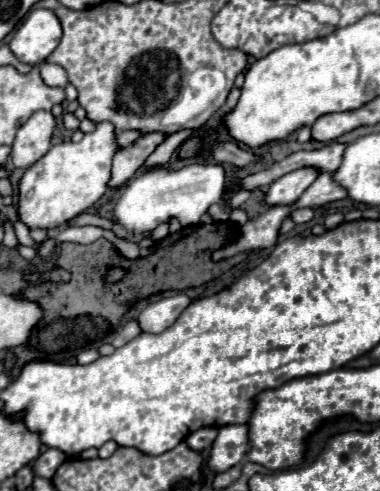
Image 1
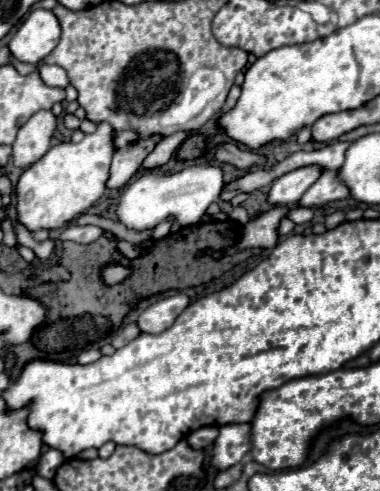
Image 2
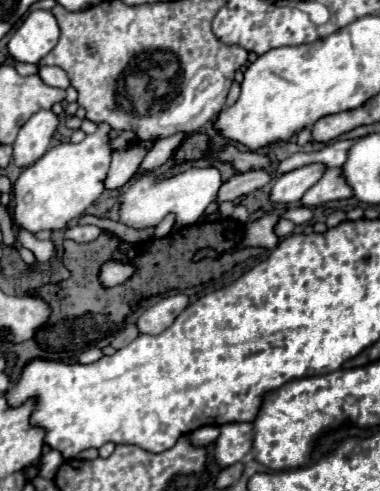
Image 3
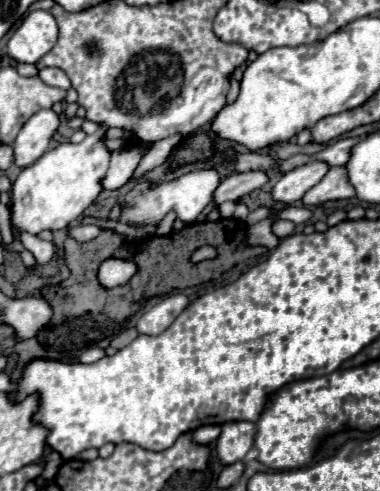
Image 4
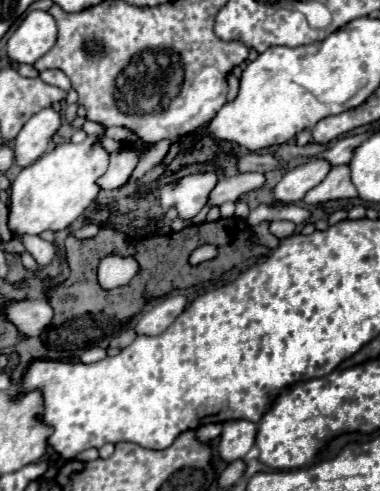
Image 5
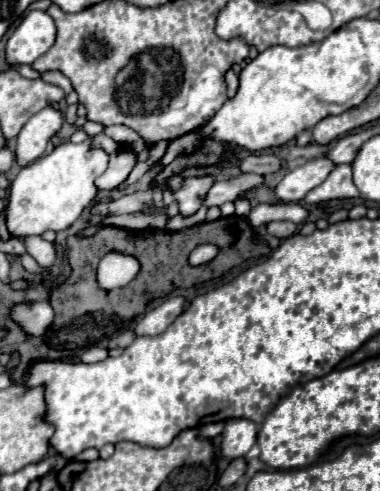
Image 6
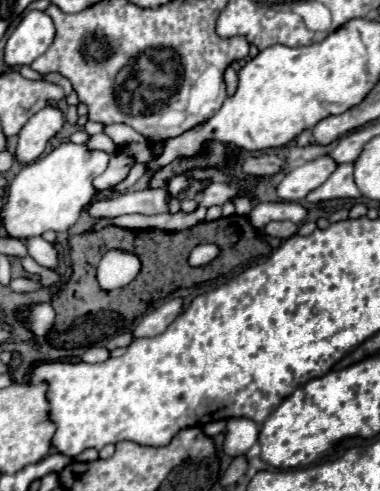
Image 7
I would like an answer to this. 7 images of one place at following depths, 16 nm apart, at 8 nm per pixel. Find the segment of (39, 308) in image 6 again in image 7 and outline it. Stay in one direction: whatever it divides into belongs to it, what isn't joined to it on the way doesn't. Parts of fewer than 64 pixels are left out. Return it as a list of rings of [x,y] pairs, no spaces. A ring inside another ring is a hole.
[[[36,304],[34,310],[24,310],[22,318],[36,338],[46,338],[54,328],[56,312],[50,304]]]

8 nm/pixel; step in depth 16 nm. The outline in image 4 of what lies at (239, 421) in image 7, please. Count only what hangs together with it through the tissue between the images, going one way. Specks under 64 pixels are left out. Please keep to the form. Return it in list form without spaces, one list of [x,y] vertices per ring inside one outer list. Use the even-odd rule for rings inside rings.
[[[228,422],[222,426],[222,434],[218,438],[218,458],[224,464],[232,464],[242,460],[246,452],[254,446],[252,436],[256,434],[256,426],[252,422]]]

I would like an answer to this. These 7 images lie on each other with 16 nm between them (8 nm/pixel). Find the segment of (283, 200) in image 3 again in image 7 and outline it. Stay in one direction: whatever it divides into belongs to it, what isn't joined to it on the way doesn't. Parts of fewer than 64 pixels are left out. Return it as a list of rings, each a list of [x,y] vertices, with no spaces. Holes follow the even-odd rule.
[[[320,156],[316,160],[304,162],[302,166],[296,166],[292,172],[284,176],[284,180],[278,184],[278,196],[288,202],[298,202],[308,196],[308,192],[316,190],[324,180],[338,168],[338,164],[330,156]]]

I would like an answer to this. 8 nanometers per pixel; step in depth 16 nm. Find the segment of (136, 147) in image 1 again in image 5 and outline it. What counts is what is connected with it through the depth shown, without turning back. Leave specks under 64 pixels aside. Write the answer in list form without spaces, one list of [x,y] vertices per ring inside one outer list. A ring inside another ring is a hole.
[[[124,148],[124,150],[118,150],[110,154],[110,167],[108,172],[98,178],[98,186],[102,190],[114,190],[122,186],[130,172],[134,170],[134,166],[138,164],[138,152],[132,150],[132,148]]]

